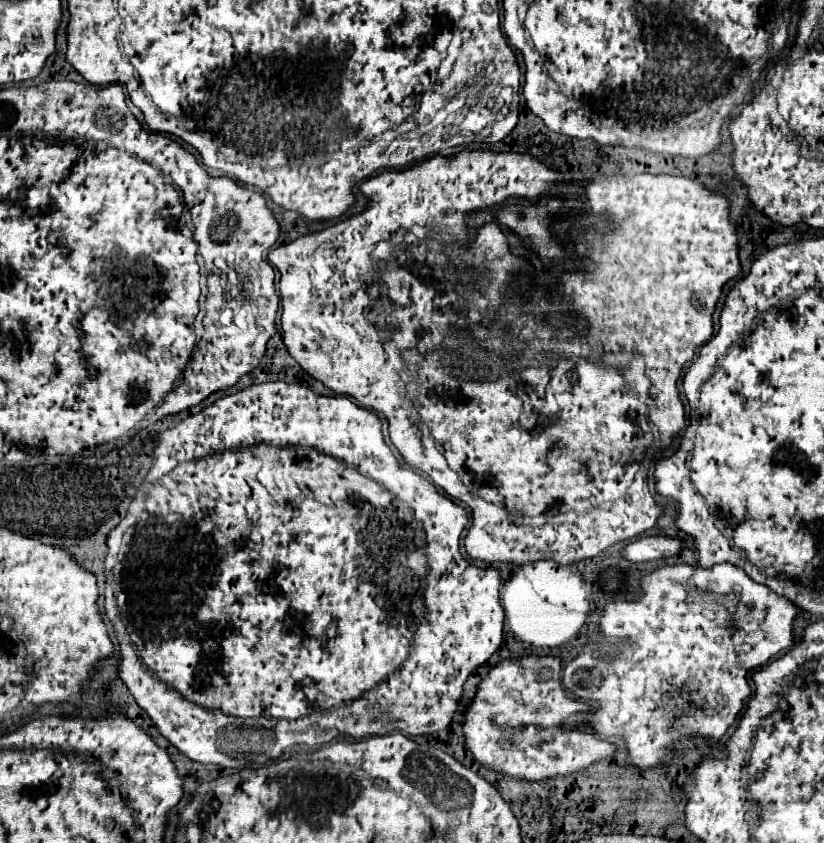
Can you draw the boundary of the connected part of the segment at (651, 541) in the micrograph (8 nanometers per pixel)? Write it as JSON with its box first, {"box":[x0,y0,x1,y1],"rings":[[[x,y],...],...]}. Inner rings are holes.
{"box":[621,537,683,563],"rings":[[[643,537],[637,539],[621,551],[621,557],[633,563],[643,563],[643,561],[657,561],[665,557],[673,557],[681,551],[683,543],[679,539],[671,537]]]}

